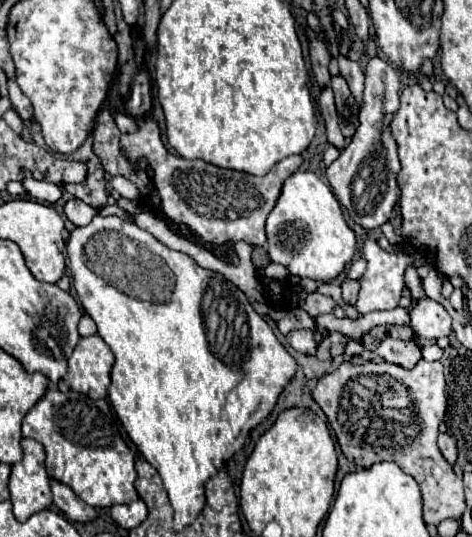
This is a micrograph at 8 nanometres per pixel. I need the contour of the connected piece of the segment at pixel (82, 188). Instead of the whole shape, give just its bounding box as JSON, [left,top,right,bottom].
[64,135,106,207]

